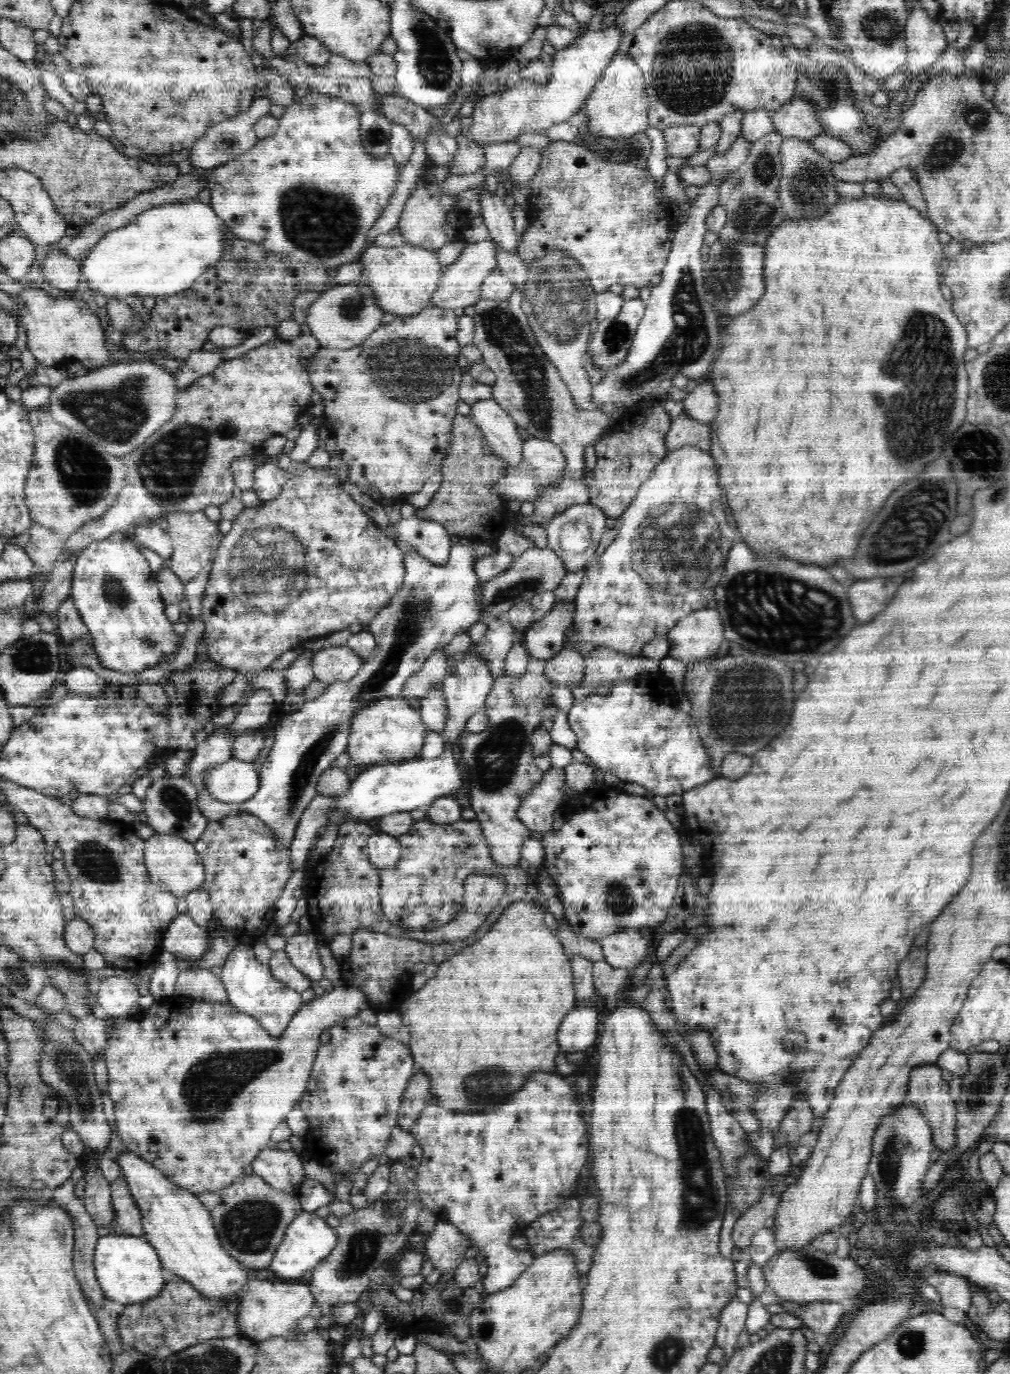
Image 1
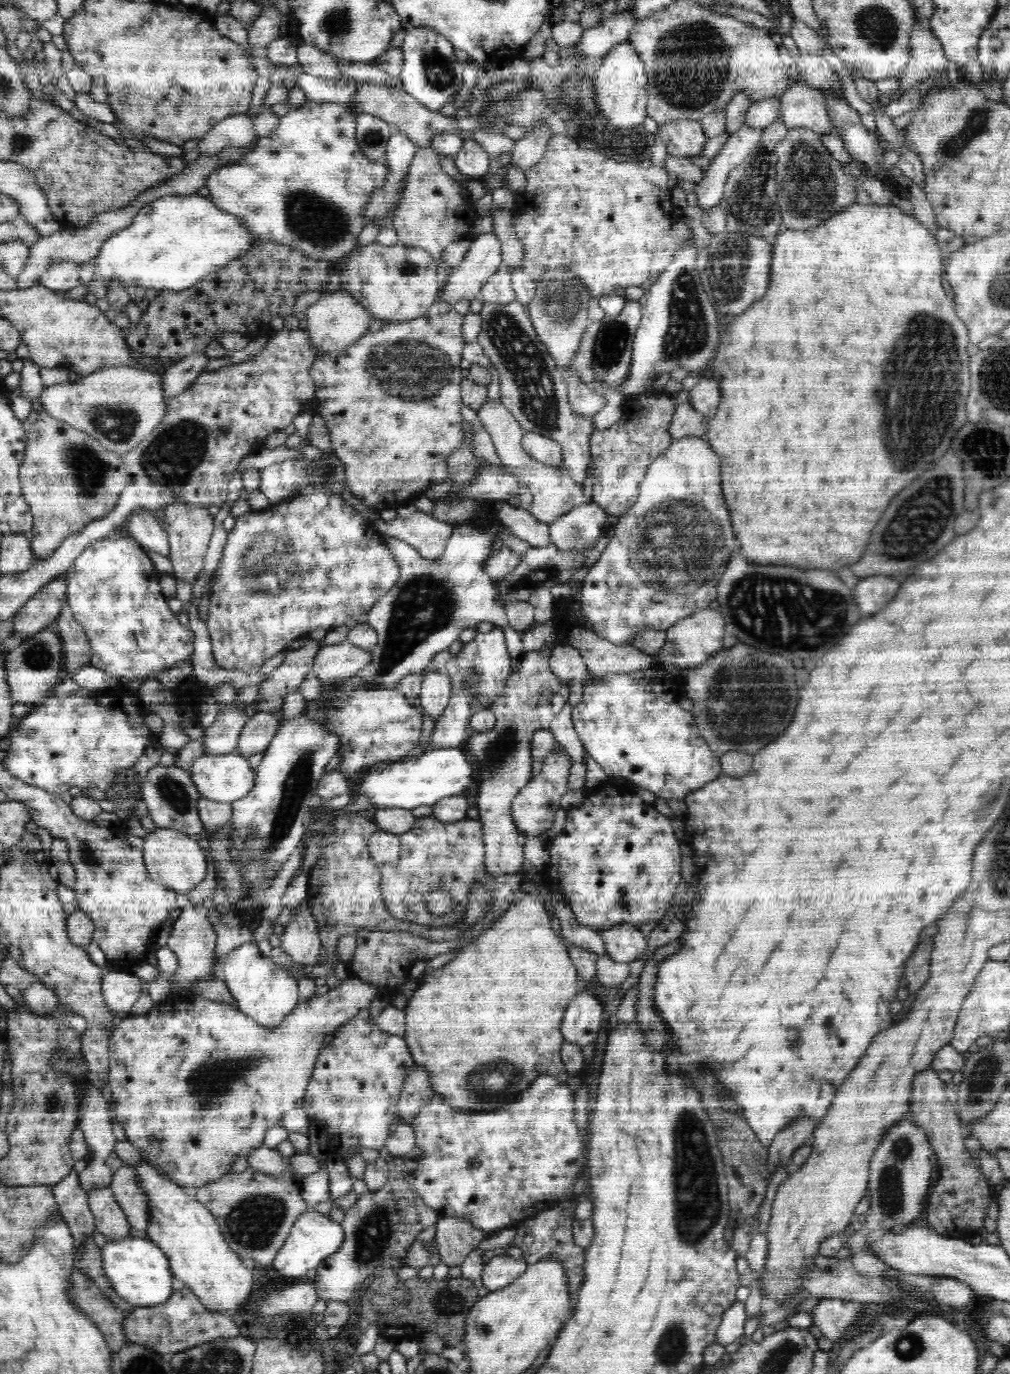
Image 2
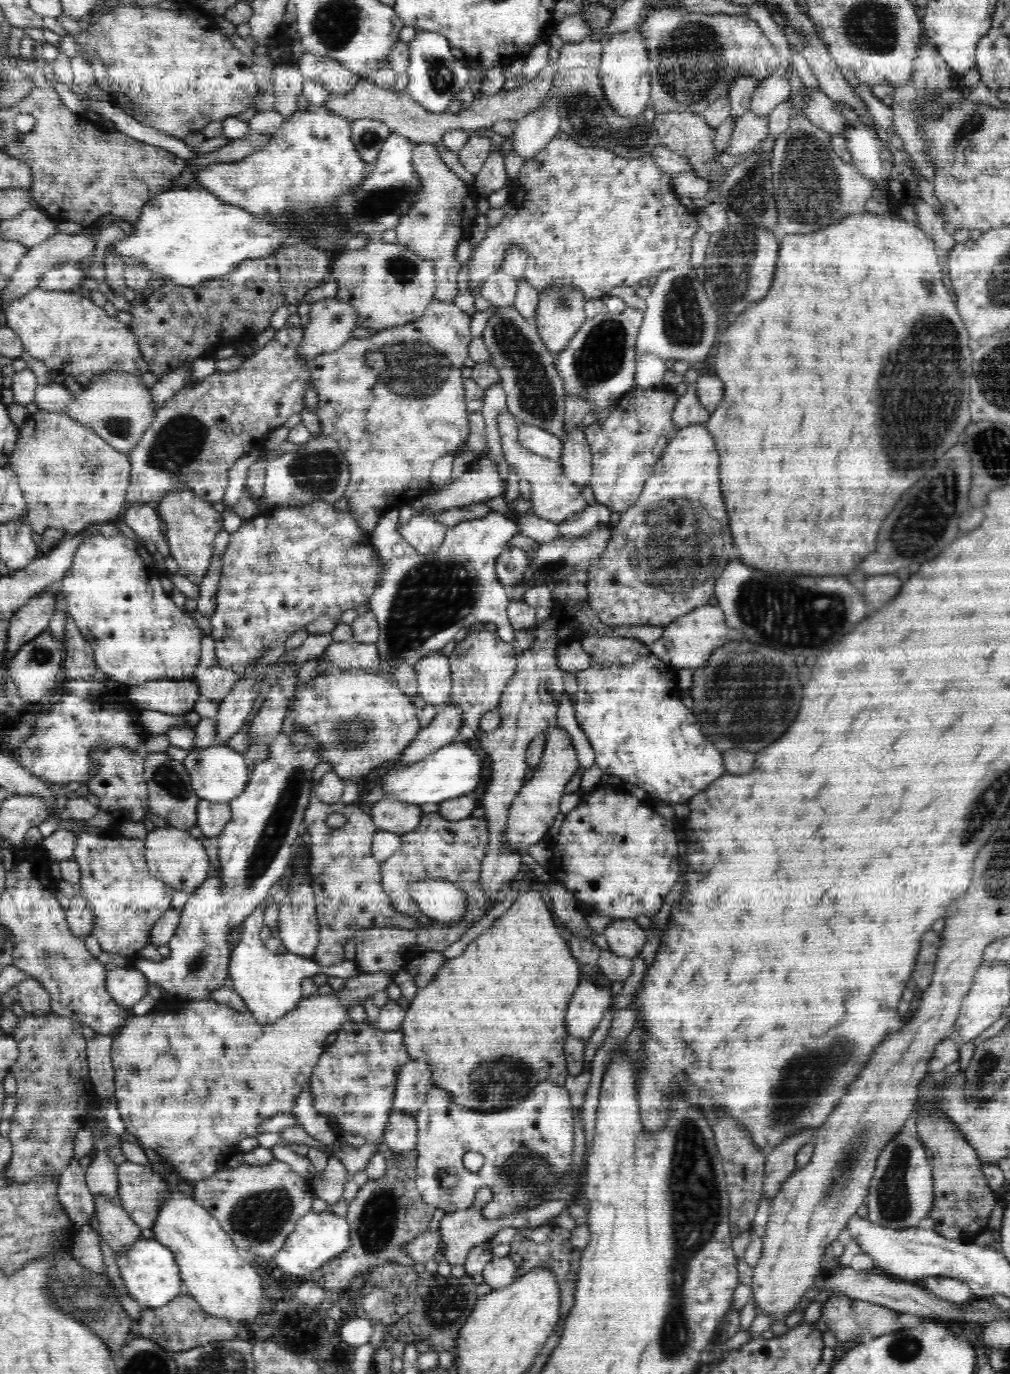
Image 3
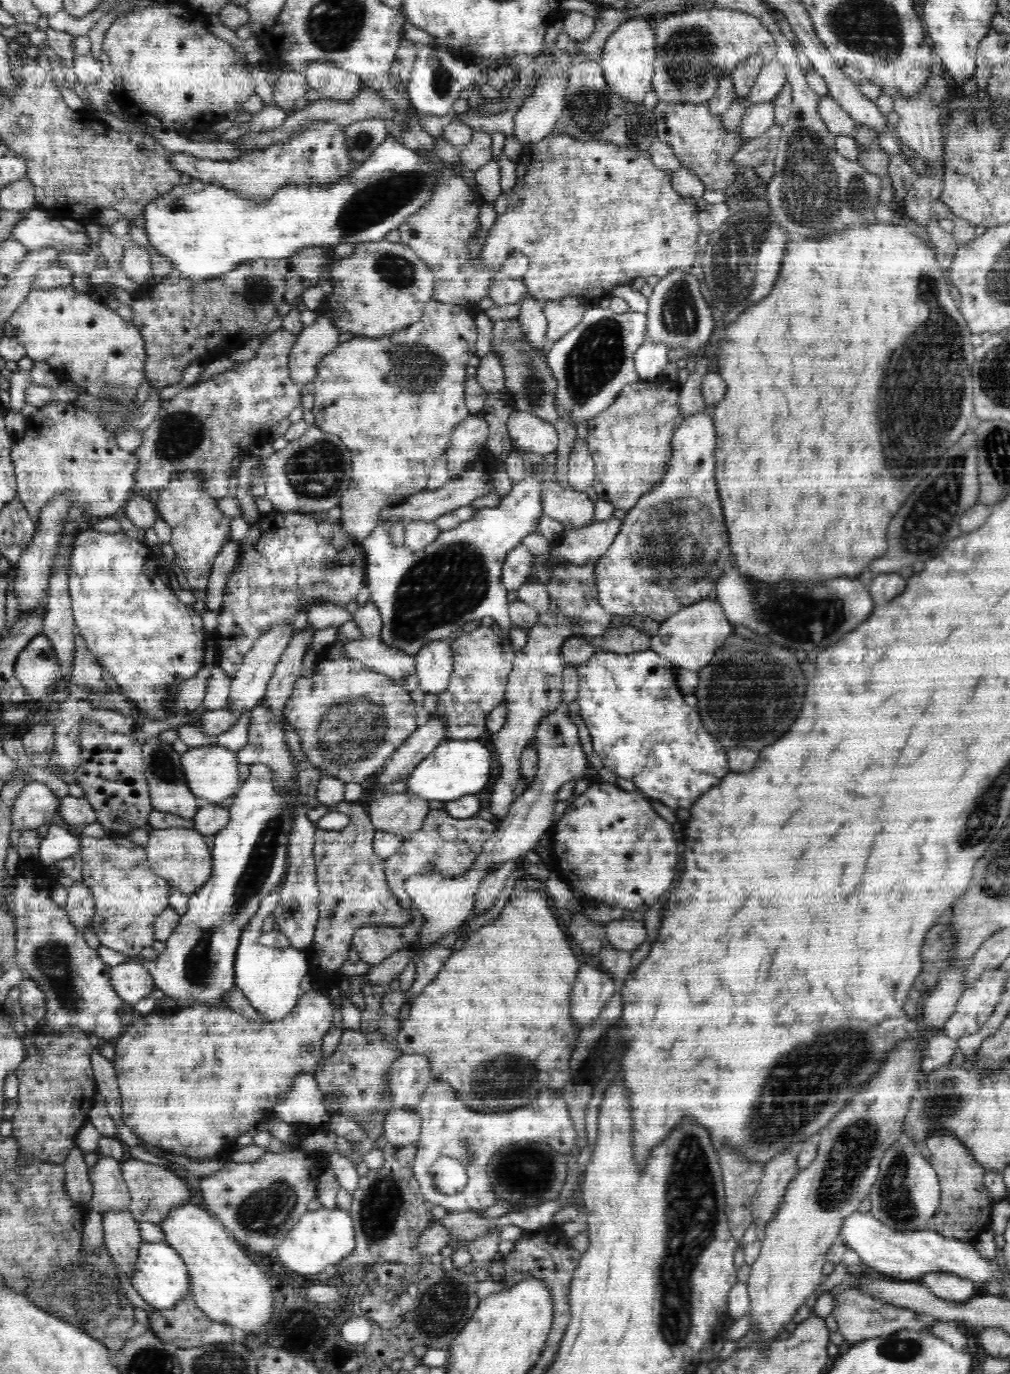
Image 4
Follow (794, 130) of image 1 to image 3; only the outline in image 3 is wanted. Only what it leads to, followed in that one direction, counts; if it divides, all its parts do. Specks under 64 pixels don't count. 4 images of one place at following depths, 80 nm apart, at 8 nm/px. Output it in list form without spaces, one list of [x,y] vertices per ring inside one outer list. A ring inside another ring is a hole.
[[[808,88],[810,100],[803,109],[803,114],[807,114],[807,118],[812,120],[813,124],[819,126],[824,132],[832,135],[840,135],[844,133],[846,120],[840,112],[837,112],[836,104],[829,95],[820,92],[812,92]]]

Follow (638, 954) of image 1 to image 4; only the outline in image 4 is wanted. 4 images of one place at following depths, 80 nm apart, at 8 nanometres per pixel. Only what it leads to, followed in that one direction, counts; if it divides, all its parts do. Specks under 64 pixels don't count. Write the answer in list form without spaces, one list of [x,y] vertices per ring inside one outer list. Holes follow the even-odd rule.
[[[628,916],[610,921],[605,925],[605,931],[606,945],[630,953],[647,939],[643,921],[636,921]]]

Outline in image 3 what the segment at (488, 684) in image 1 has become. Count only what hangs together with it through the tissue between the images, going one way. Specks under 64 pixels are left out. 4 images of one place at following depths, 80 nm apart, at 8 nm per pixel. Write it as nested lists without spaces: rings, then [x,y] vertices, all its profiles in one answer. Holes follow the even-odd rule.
[[[449,704],[441,706],[429,726],[422,728],[416,739],[408,744],[408,748],[404,748],[399,757],[401,766],[418,763],[419,760],[424,760],[426,756],[436,752],[438,748],[461,741],[461,736],[458,735],[461,720],[459,713],[460,707]]]

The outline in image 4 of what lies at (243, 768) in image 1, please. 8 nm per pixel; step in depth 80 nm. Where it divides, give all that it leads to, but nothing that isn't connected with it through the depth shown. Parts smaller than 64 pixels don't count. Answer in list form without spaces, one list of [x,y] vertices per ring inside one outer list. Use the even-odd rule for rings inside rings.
[[[201,746],[189,747],[181,755],[182,768],[188,786],[194,796],[206,799],[210,804],[223,804],[224,801],[234,797],[239,791],[240,782],[240,762],[236,753],[221,746]]]

